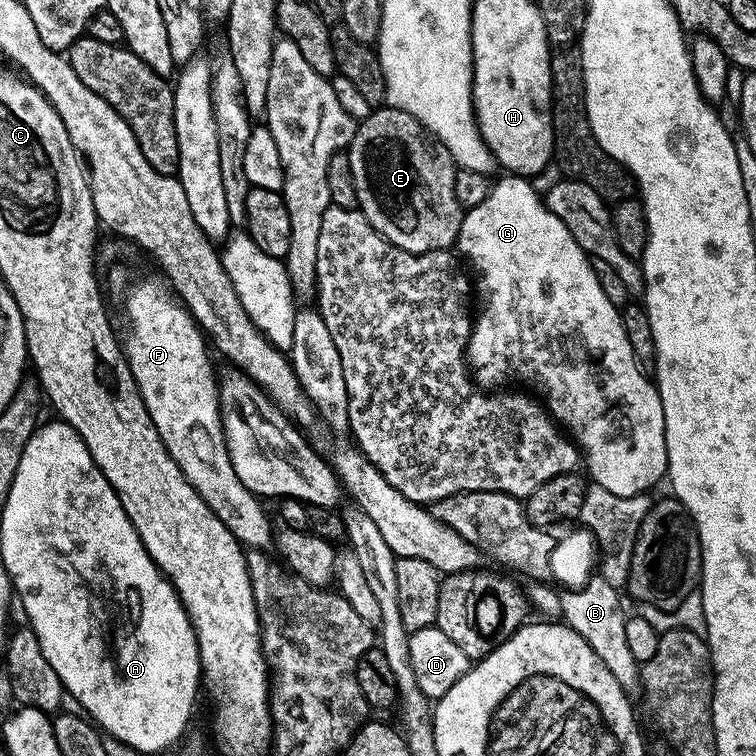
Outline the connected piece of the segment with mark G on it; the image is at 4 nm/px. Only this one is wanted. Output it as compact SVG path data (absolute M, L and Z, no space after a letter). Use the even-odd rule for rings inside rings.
M515 174L505 175L505 180L496 180L493 183L491 190L488 191L488 196L482 202L478 202L478 206L474 206L473 208L467 209L464 214L464 221L462 222L462 226L460 227L460 233L458 234L458 238L455 242L455 247L457 249L460 248L459 255L463 257L465 261L466 259L472 263L471 271L474 273L476 271L476 276L480 279L480 288L484 291L484 309L479 309L478 315L475 317L474 323L472 325L472 333L470 334L470 338L468 339L468 350L466 353L466 363L470 369L471 375L474 377L477 385L481 389L484 390L496 390L501 386L507 385L504 384L507 380L521 380L524 384L532 384L531 391L535 393L537 397L542 401L545 408L548 409L553 420L559 422L562 425L563 431L567 433L569 437L574 441L581 457L583 467L588 467L587 475L590 477L592 475L591 483L595 485L597 488L601 488L602 490L610 490L610 494L618 494L619 496L638 496L644 493L647 493L648 488L652 488L655 486L659 480L663 481L665 479L667 470L668 470L668 455L666 454L666 434L664 433L664 411L662 410L662 402L660 401L660 391L657 390L655 383L651 379L648 380L646 377L645 369L641 368L639 364L636 362L636 355L634 354L634 350L630 346L630 342L628 341L628 335L626 334L626 330L624 329L624 325L622 323L621 313L618 311L617 305L614 305L610 302L610 298L606 298L606 294L602 294L602 286L598 282L598 278L596 277L596 269L594 267L593 261L590 259L588 253L583 252L582 249L578 246L578 242L574 238L574 234L570 234L570 230L566 230L566 226L562 222L562 218L558 218L552 211L548 209L547 204L544 203L541 193L538 191L535 192L532 189L533 181L531 179L525 178L523 176L518 176Z

